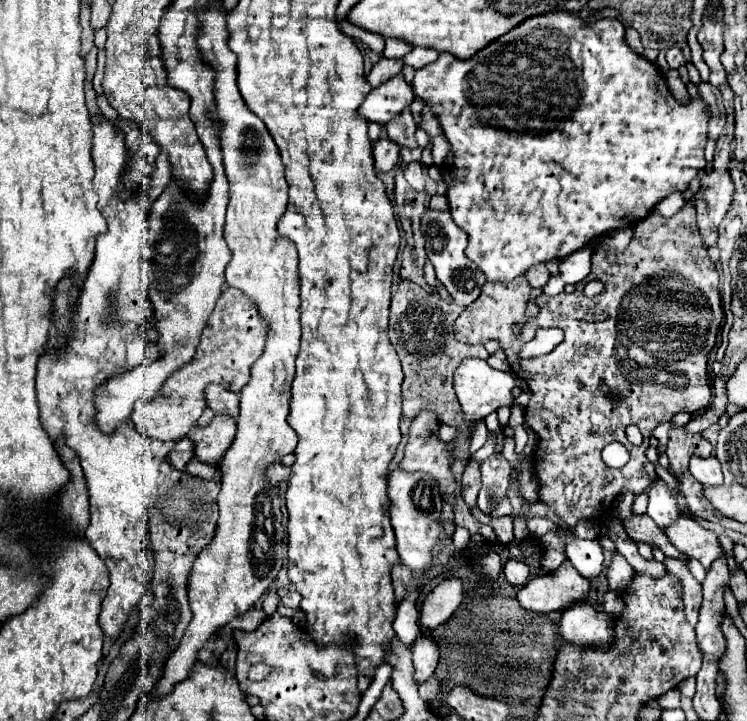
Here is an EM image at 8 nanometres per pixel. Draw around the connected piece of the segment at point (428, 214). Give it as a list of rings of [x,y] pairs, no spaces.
[[[428,208],[422,216],[422,236],[426,240],[428,260],[434,264],[438,280],[452,294],[454,302],[460,306],[472,304],[476,300],[476,296],[480,294],[480,288],[484,286],[486,278],[484,278],[484,272],[480,272],[480,268],[476,268],[476,264],[472,264],[472,260],[468,260],[468,256],[464,254],[466,244],[468,244],[468,234],[452,220],[450,210],[430,210]]]

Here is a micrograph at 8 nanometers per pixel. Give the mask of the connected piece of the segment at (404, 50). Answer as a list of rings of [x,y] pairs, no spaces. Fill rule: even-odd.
[[[386,40],[384,46],[384,56],[386,58],[402,58],[404,54],[408,54],[412,48],[408,48],[408,44],[400,44],[400,40]]]

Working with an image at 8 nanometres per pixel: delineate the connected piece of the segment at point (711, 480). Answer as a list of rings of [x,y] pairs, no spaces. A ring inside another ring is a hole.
[[[692,456],[690,460],[690,474],[704,486],[712,488],[712,486],[720,486],[724,482],[722,478],[722,470],[720,470],[720,462],[710,456],[710,458],[698,458],[698,456]]]

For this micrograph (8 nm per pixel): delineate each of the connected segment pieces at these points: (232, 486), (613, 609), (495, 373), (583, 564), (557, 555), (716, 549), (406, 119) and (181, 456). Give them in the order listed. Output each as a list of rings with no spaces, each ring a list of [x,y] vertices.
[[[208,12],[204,16],[204,36],[200,36],[200,52],[204,52],[204,60],[216,64],[220,76],[216,76],[216,116],[224,120],[222,128],[222,150],[224,150],[224,168],[230,182],[230,202],[226,212],[226,228],[224,238],[228,248],[232,250],[232,260],[226,268],[226,284],[242,290],[258,308],[262,320],[268,326],[266,344],[262,356],[252,366],[252,378],[240,392],[240,416],[238,416],[238,432],[220,462],[222,474],[222,490],[218,494],[220,518],[214,532],[212,542],[196,556],[194,566],[188,574],[188,600],[192,608],[192,620],[178,644],[178,648],[170,654],[162,668],[162,676],[156,682],[156,696],[168,696],[174,686],[186,680],[198,662],[198,652],[204,644],[218,632],[218,628],[232,622],[242,612],[248,612],[254,602],[268,590],[274,582],[276,574],[282,568],[284,560],[284,526],[282,526],[282,494],[278,484],[270,484],[266,478],[266,470],[272,464],[280,464],[280,460],[296,450],[298,436],[288,424],[290,414],[290,386],[294,380],[294,360],[300,350],[300,278],[298,278],[298,252],[294,244],[282,238],[276,230],[276,224],[286,212],[288,204],[288,184],[284,178],[284,164],[280,152],[266,128],[266,124],[254,116],[244,104],[238,88],[236,88],[236,54],[228,48],[228,30],[226,30],[226,12]]]
[[[610,590],[610,592],[604,594],[604,610],[608,614],[612,614],[614,618],[618,618],[622,614],[622,610],[624,610],[624,600],[616,592]]]
[[[478,358],[464,360],[454,374],[454,390],[456,390],[456,396],[464,408],[464,414],[468,416],[470,424],[474,424],[478,418],[488,416],[490,412],[498,410],[500,406],[512,406],[514,398],[512,398],[510,390],[516,386],[516,382],[518,380],[510,372],[494,370],[486,364],[486,360],[478,360]]]
[[[600,538],[592,540],[568,540],[566,542],[566,556],[574,564],[574,568],[588,580],[596,580],[602,574],[604,554],[602,554]]]
[[[548,550],[548,552],[544,554],[544,558],[542,558],[542,568],[544,568],[544,572],[554,572],[554,570],[562,564],[564,558],[566,558],[566,556],[564,556],[562,552]]]
[[[680,516],[676,524],[670,524],[666,528],[666,536],[688,558],[700,560],[704,568],[710,568],[710,564],[724,554],[718,536],[702,530],[694,520],[686,516]]]
[[[404,110],[404,112],[400,112],[400,116],[396,120],[386,122],[386,132],[388,132],[388,138],[392,142],[400,144],[400,146],[408,146],[408,148],[418,146],[416,140],[414,140],[416,122],[412,120],[412,112],[410,110]]]
[[[182,438],[170,452],[168,460],[172,462],[174,468],[184,470],[190,460],[194,460],[194,442],[190,438]]]

